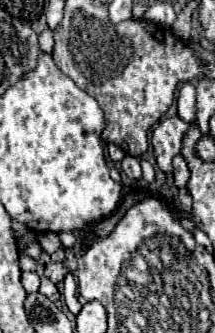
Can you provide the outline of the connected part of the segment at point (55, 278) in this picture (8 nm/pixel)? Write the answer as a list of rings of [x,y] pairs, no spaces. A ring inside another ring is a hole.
[[[51,261],[51,263],[45,267],[45,275],[47,275],[53,283],[59,283],[59,281],[65,279],[67,267],[65,267],[65,263],[55,263],[55,261]]]

